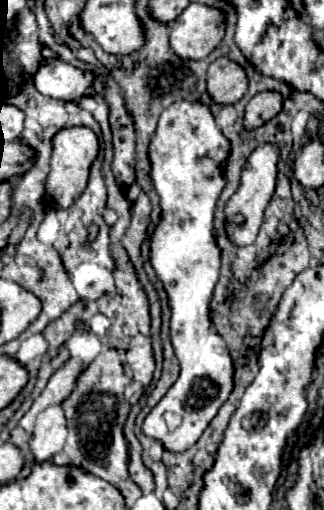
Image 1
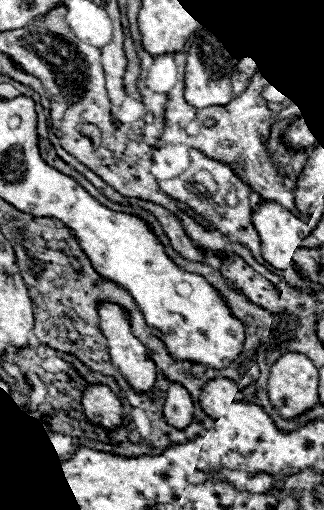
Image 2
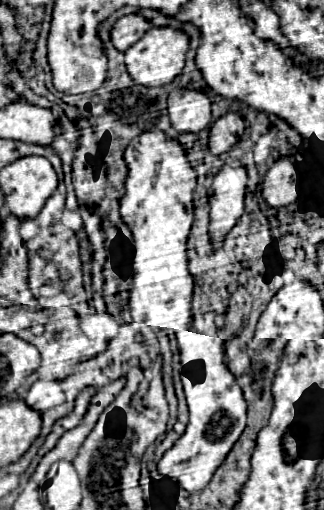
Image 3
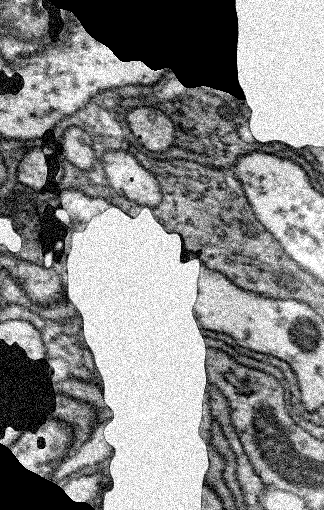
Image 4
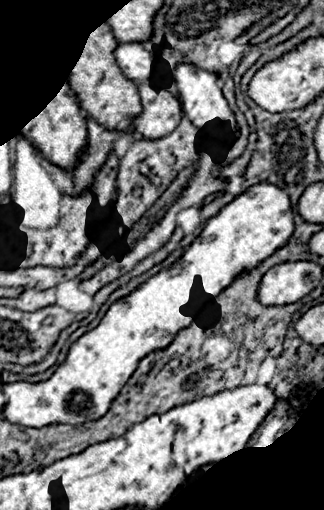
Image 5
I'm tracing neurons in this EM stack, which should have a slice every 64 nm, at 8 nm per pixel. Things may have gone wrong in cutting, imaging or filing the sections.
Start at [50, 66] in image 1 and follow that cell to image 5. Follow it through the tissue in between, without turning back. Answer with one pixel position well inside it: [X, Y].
[202, 101]

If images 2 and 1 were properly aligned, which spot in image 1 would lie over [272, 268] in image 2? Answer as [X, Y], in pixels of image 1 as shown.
[101, 133]

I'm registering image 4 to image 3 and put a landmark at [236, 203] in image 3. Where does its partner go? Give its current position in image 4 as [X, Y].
[146, 183]

